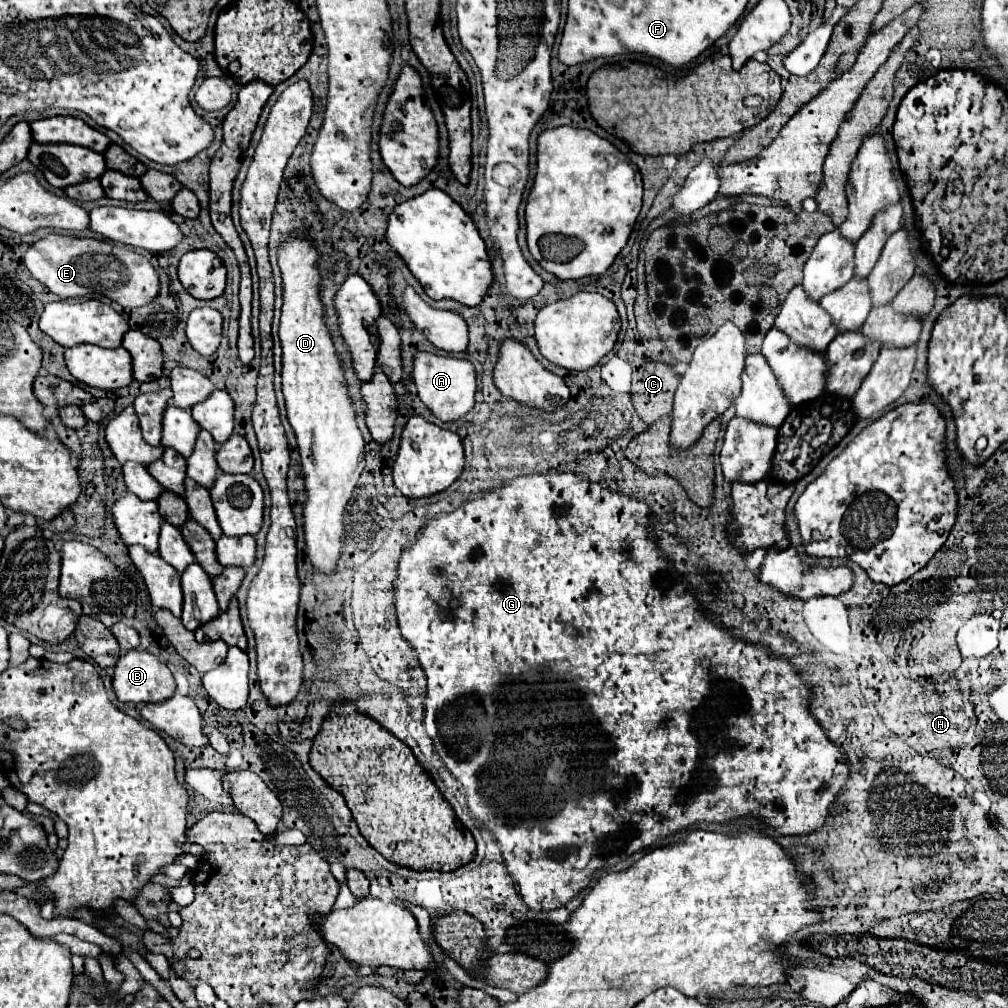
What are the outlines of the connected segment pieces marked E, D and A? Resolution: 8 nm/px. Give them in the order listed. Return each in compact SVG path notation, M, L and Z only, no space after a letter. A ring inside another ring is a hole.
M48 234L28 246L24 264L30 274L60 298L102 294L124 308L138 308L158 294L158 274L152 264L130 248L120 248L98 238Z
M304 234L288 236L280 244L278 264L284 280L284 306L280 318L282 392L304 470L306 502L302 504L302 510L306 558L314 570L330 576L336 572L342 554L344 508L364 470L364 440L354 422L346 380L324 322L324 306L318 298L320 274L316 260L318 254Z
M414 352L414 368L412 378L418 390L420 400L444 422L458 420L474 406L474 392L476 392L476 372L468 360L454 358L454 356L438 356L430 352Z

